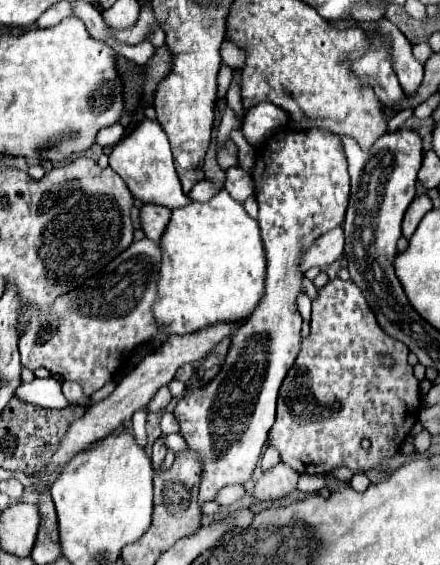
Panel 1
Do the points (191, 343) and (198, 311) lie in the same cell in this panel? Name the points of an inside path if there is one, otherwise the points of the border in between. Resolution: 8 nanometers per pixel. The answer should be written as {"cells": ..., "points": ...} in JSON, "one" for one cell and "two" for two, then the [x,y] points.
{"cells":"two","points":[[168,336],[191,334],[197,332],[198,330],[206,329],[208,328],[208,326],[218,325],[220,322],[233,322],[236,324]]}

